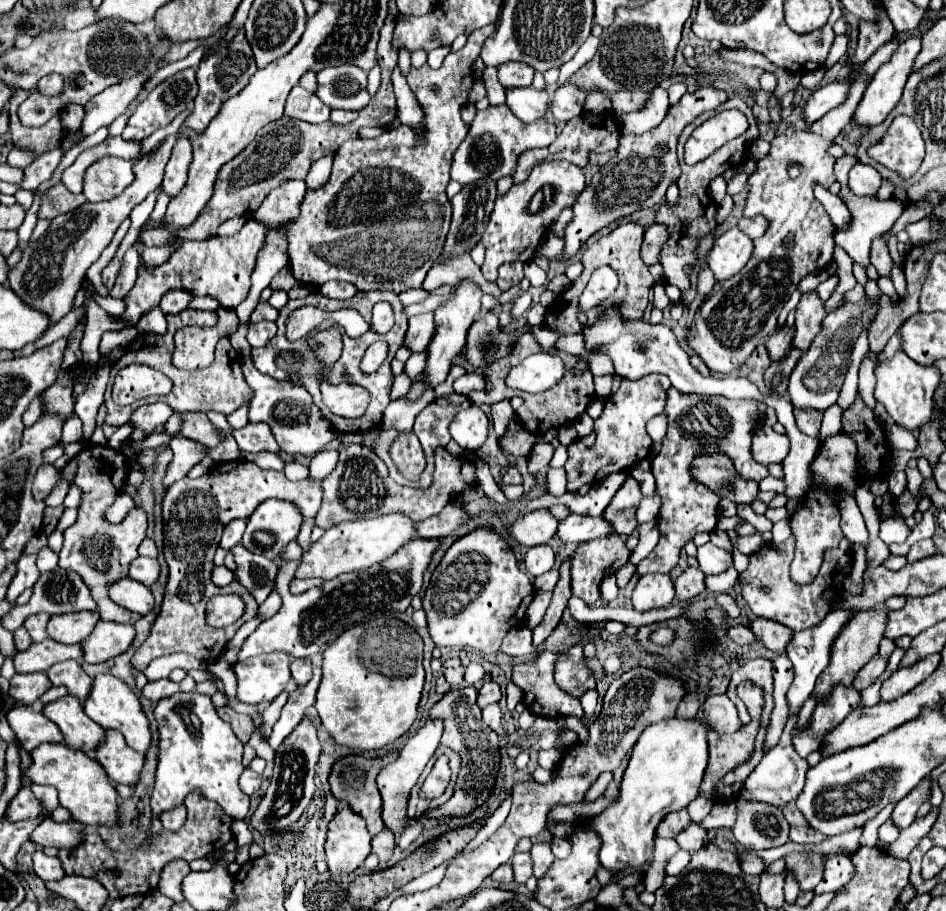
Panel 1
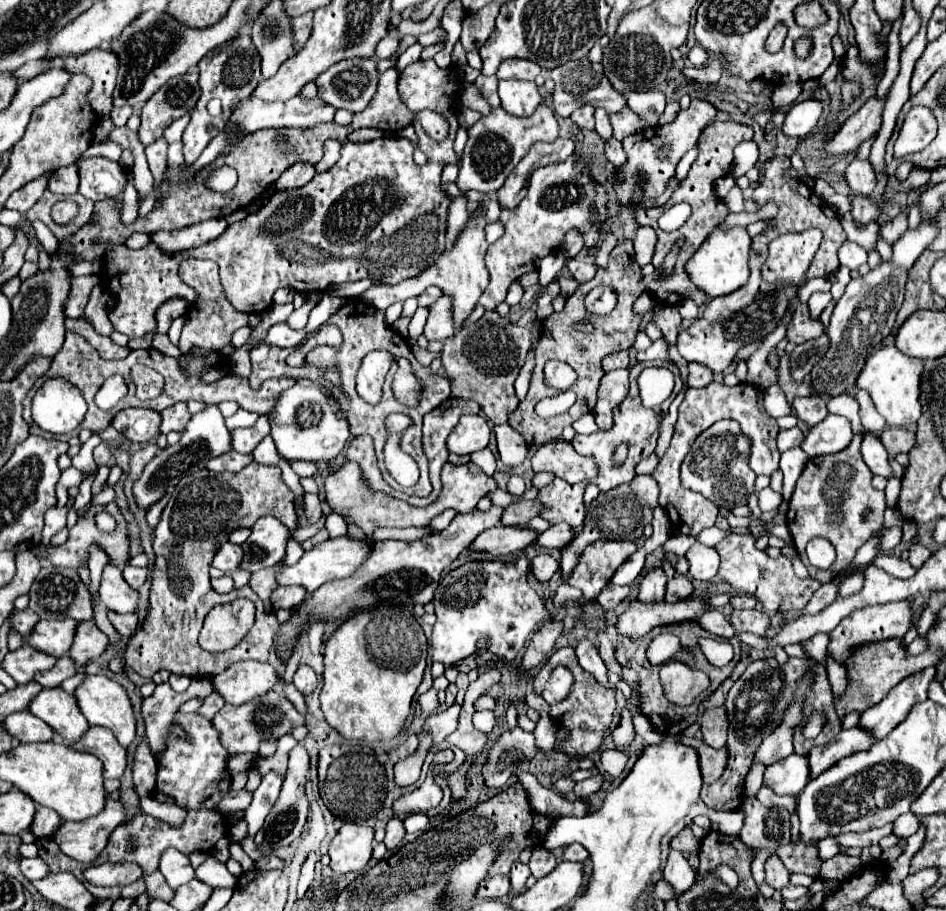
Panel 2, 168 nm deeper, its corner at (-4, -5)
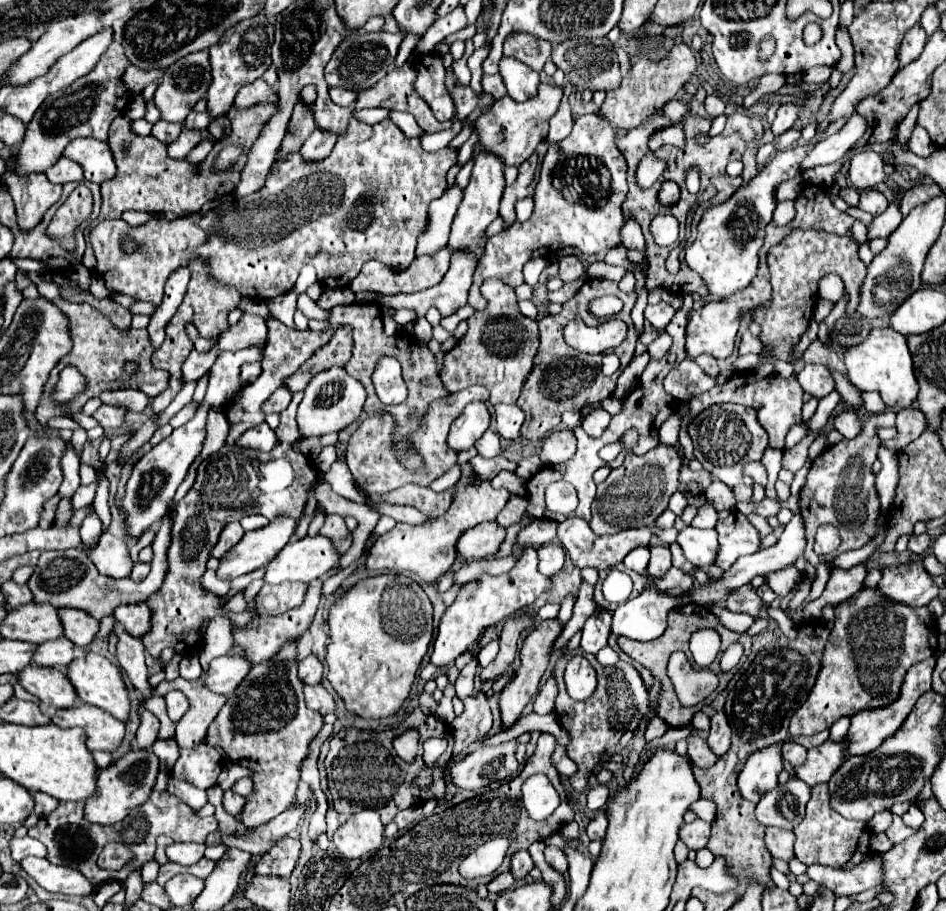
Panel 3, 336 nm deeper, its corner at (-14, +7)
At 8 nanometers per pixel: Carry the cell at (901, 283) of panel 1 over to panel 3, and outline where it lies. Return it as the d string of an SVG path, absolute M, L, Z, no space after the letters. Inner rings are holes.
M916 103L911 108L906 118L899 125L899 130L897 133L897 140L902 146L907 145L910 140L912 132L915 128L918 111L919 111L919 106L918 106L918 103Z

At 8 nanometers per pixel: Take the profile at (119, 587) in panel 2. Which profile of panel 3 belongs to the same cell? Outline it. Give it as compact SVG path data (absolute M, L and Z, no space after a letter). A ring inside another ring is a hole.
M110 532L100 536L100 542L88 554L100 574L108 578L126 578L132 572L128 544Z

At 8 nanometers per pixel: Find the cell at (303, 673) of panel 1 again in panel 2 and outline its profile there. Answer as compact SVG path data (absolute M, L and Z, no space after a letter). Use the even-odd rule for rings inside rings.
M300 664L300 668L294 674L294 686L302 692L302 694L310 694L318 684L318 678L314 674L314 670L308 664Z

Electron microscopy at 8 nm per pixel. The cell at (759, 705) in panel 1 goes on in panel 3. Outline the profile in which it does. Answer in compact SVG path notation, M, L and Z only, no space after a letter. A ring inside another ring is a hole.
M690 734L686 740L688 740L688 756L694 762L694 766L700 766L700 768L714 766L714 762L718 760L718 756L710 750L708 742L702 736Z

